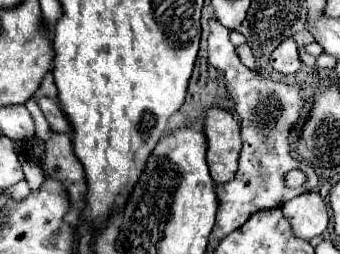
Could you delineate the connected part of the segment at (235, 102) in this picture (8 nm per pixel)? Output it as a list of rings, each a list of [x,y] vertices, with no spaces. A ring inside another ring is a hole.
[[[211,20],[211,36],[209,36],[209,62],[223,72],[227,96],[231,100],[233,110],[241,120],[241,138],[243,148],[239,154],[239,170],[233,180],[215,184],[215,194],[219,200],[217,220],[213,234],[217,238],[229,236],[233,230],[243,226],[255,212],[265,208],[281,208],[285,202],[293,200],[299,194],[311,192],[319,184],[319,176],[313,166],[297,160],[291,154],[291,128],[301,120],[301,112],[305,110],[305,100],[299,86],[289,86],[283,82],[275,82],[271,78],[261,78],[255,70],[249,70],[237,56],[235,46],[229,40],[229,30],[221,26],[217,20]],[[299,168],[307,174],[307,182],[303,188],[285,188],[283,176],[285,172]]]

